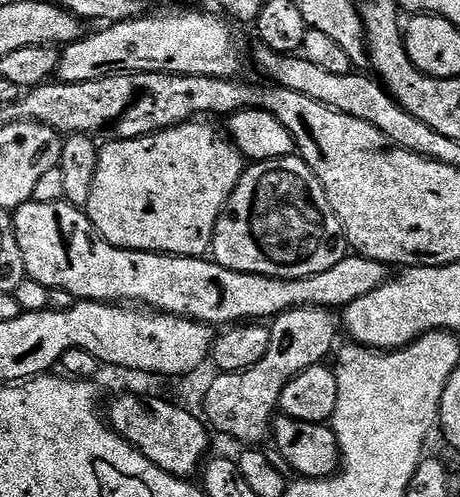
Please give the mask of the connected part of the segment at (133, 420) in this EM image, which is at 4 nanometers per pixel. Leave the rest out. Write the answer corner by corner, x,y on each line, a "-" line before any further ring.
119,395
105,411
105,419
112,431
132,443
153,465
178,479
190,480
191,474
196,474
208,458
208,428
204,420
178,402
170,403
155,395

